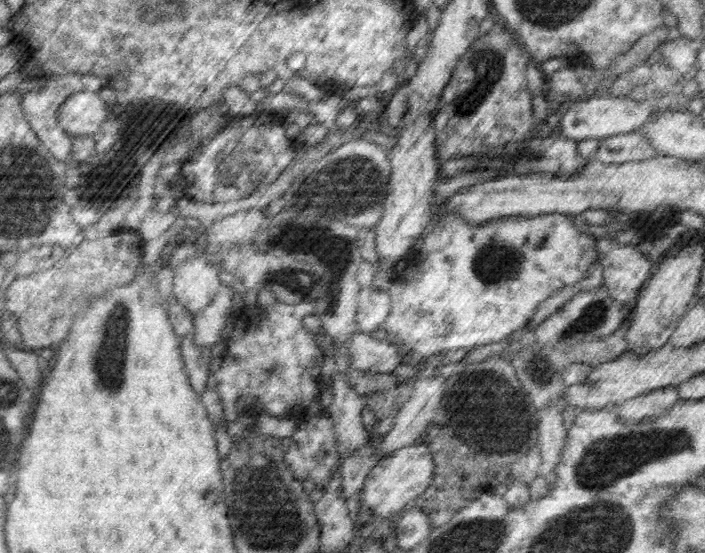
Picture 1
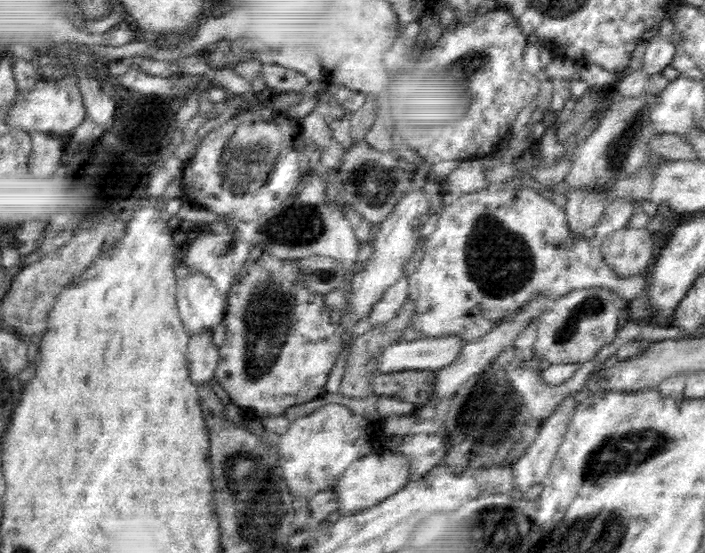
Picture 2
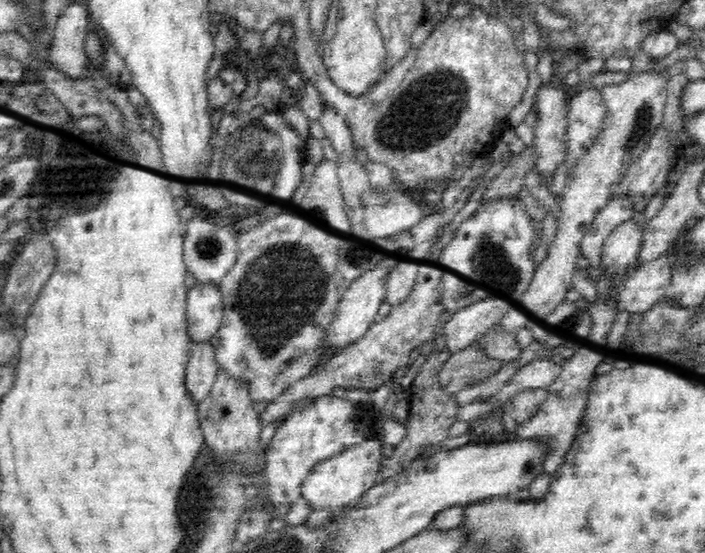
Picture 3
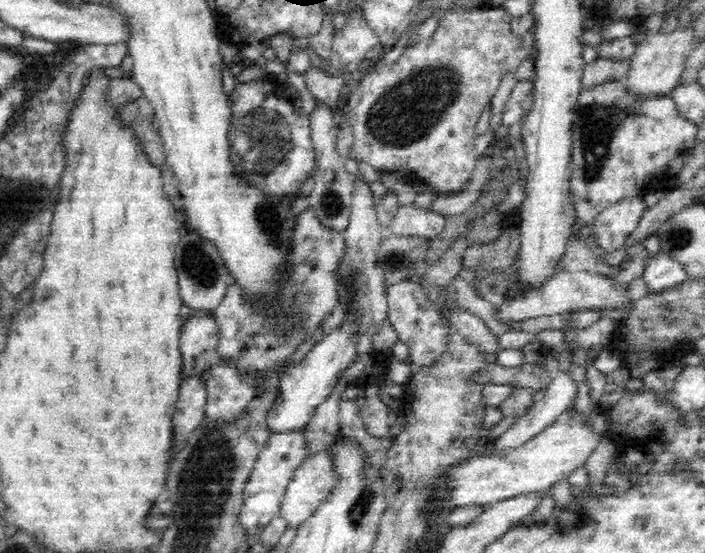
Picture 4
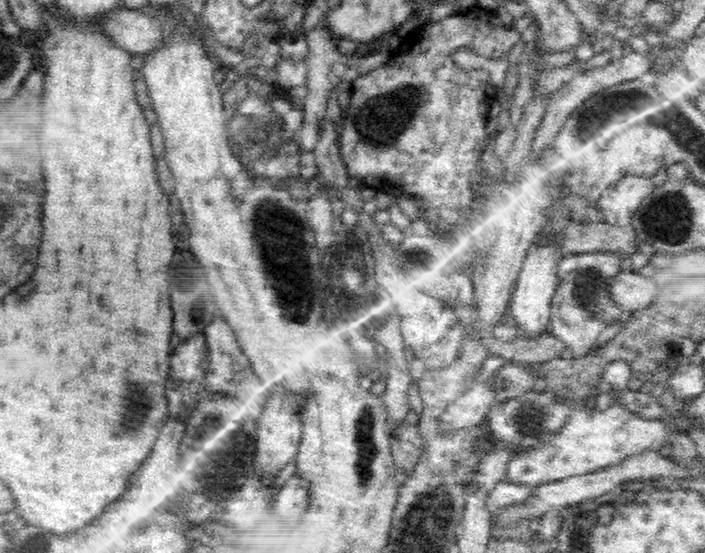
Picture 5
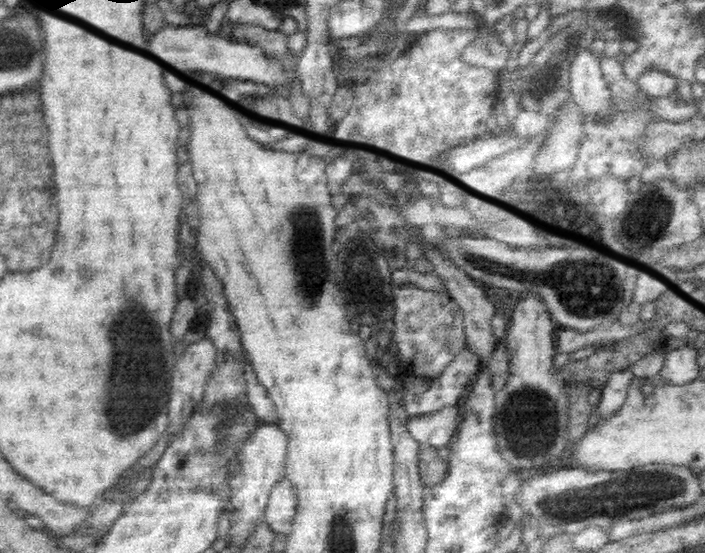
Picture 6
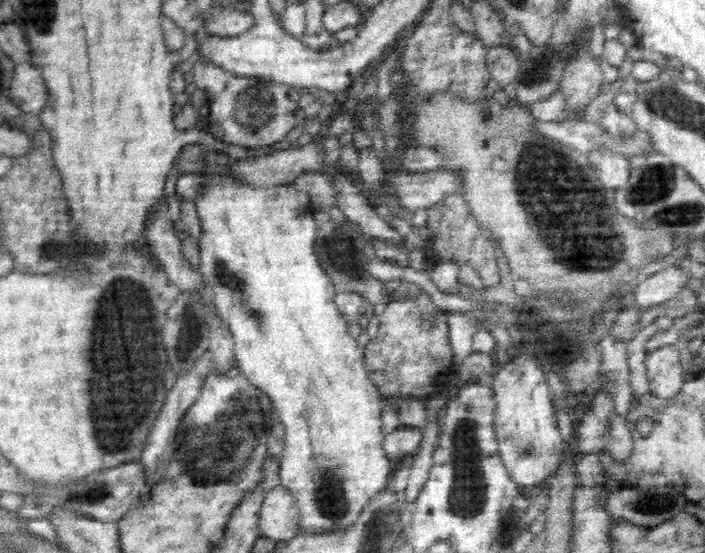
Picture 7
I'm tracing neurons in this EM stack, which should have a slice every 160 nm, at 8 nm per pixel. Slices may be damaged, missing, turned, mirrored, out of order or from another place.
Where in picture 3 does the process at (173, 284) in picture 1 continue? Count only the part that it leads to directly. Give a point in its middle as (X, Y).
(204, 305)

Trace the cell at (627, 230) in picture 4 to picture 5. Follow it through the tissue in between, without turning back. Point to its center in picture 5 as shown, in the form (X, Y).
(623, 195)

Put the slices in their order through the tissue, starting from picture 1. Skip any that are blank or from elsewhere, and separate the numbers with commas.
1, 2, 3, 4, 5, 6, 7

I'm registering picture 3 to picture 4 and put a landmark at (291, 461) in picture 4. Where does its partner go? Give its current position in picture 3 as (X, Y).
(294, 454)

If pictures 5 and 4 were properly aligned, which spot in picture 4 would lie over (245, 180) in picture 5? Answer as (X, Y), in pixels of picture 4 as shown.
(251, 176)

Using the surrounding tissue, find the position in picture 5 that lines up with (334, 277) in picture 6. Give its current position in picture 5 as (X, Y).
(323, 292)

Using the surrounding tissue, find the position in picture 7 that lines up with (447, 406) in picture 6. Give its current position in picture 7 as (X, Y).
(443, 415)

